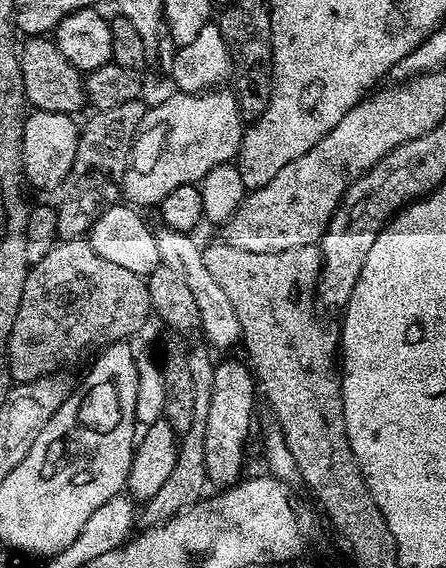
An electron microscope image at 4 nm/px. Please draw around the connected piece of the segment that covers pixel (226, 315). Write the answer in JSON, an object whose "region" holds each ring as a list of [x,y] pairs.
{"region":[[[161,227],[155,235],[160,251],[160,263],[170,266],[170,270],[175,270],[184,279],[187,288],[192,291],[194,303],[198,305],[200,315],[199,329],[209,340],[207,343],[213,349],[232,348],[235,344],[239,345],[244,335],[242,322],[238,320],[238,314],[234,311],[234,302],[230,302],[230,297],[210,274],[210,269],[206,266],[204,248],[196,245],[197,237],[187,232],[175,232],[166,227]]]}

